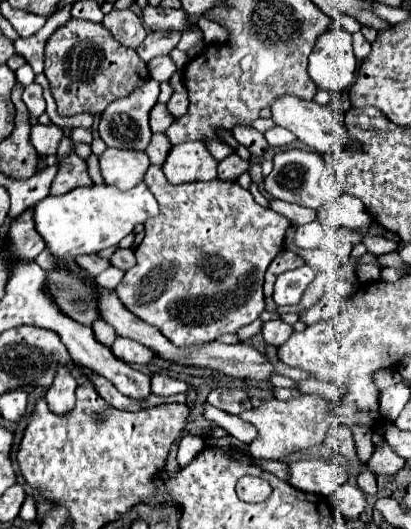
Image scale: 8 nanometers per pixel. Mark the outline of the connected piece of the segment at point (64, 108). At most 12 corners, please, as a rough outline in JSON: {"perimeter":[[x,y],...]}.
{"perimeter":[[100,23],[46,41],[60,115],[102,113],[150,79]]}

